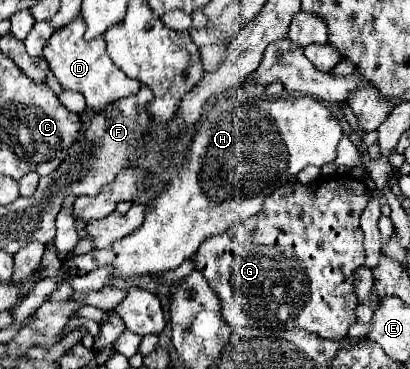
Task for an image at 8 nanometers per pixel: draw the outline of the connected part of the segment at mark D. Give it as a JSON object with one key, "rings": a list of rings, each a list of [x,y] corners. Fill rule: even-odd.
{"rings":[[[77,16],[73,22],[59,28],[59,32],[55,32],[49,38],[47,46],[43,48],[43,58],[47,58],[47,62],[51,64],[53,74],[59,80],[59,84],[65,90],[81,92],[87,100],[87,108],[91,110],[97,110],[109,102],[117,102],[119,98],[137,94],[141,88],[141,82],[135,78],[129,78],[121,68],[115,66],[115,62],[107,54],[107,44],[103,36],[97,36],[87,42],[83,38],[83,32],[85,32],[83,18]]]}

